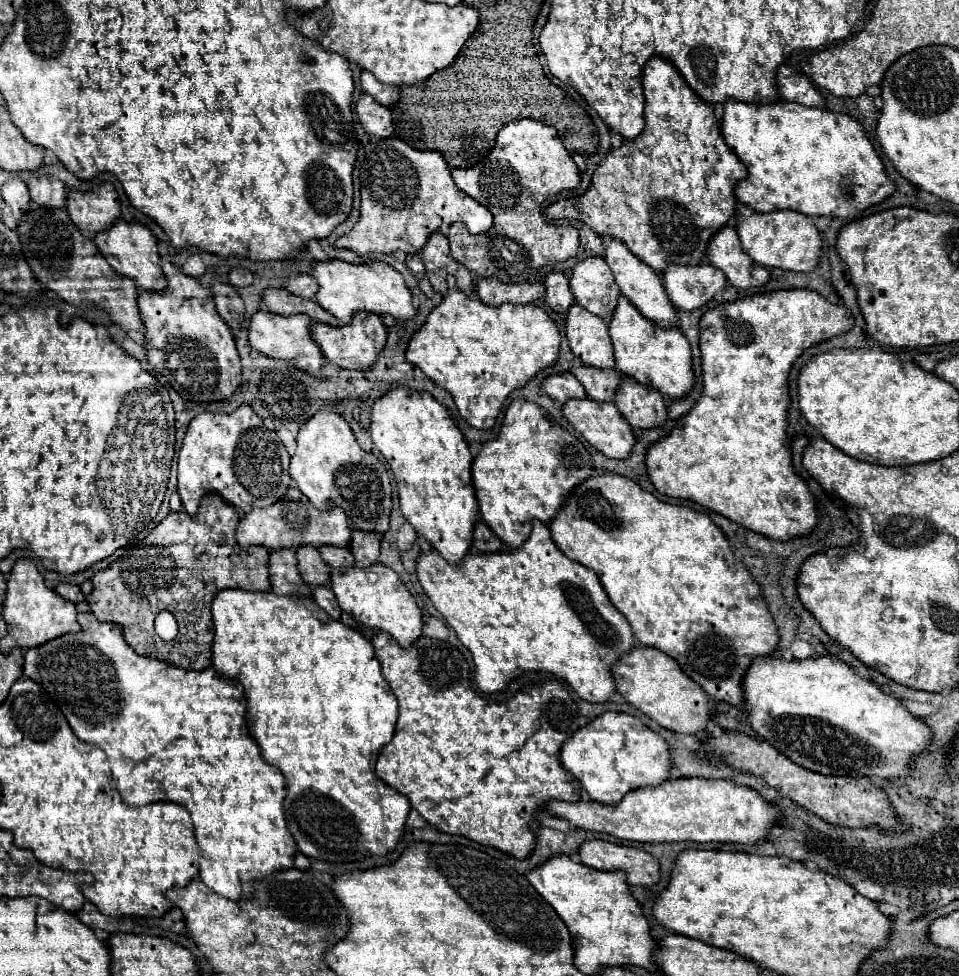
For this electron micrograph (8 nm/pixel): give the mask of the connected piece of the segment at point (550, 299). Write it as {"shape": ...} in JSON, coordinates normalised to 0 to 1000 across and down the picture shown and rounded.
{"shape":[[[574,280],[567,288],[569,292],[569,310],[580,319],[590,323],[592,317],[599,313],[596,298],[592,296],[592,284],[588,280]]]}

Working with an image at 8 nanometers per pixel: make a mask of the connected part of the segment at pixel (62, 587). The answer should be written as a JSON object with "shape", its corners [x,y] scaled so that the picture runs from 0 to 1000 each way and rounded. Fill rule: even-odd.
{"shape":[[[63,597],[63,599],[58,601],[58,606],[60,606],[63,612],[67,612],[67,614],[71,614],[71,616],[75,616],[75,618],[83,618],[83,616],[88,616],[88,610],[83,608],[83,601],[81,601],[81,599]]]}

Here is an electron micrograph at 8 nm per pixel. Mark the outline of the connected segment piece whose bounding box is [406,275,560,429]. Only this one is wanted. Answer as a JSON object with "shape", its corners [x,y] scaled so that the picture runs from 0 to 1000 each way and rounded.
{"shape":[[[467,284],[467,300],[461,310],[450,317],[440,337],[430,345],[423,368],[438,376],[440,382],[457,397],[469,401],[480,425],[496,440],[513,440],[528,407],[542,397],[548,397],[565,378],[576,376],[584,362],[584,339],[578,327],[561,313],[534,313],[509,315],[498,306],[490,306],[475,294],[475,286]]]}

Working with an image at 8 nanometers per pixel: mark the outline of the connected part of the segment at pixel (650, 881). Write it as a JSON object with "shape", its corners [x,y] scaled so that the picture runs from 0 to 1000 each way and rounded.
{"shape":[[[617,860],[605,868],[605,880],[617,890],[651,892],[655,905],[663,909],[680,909],[688,903],[688,884],[672,870]]]}

